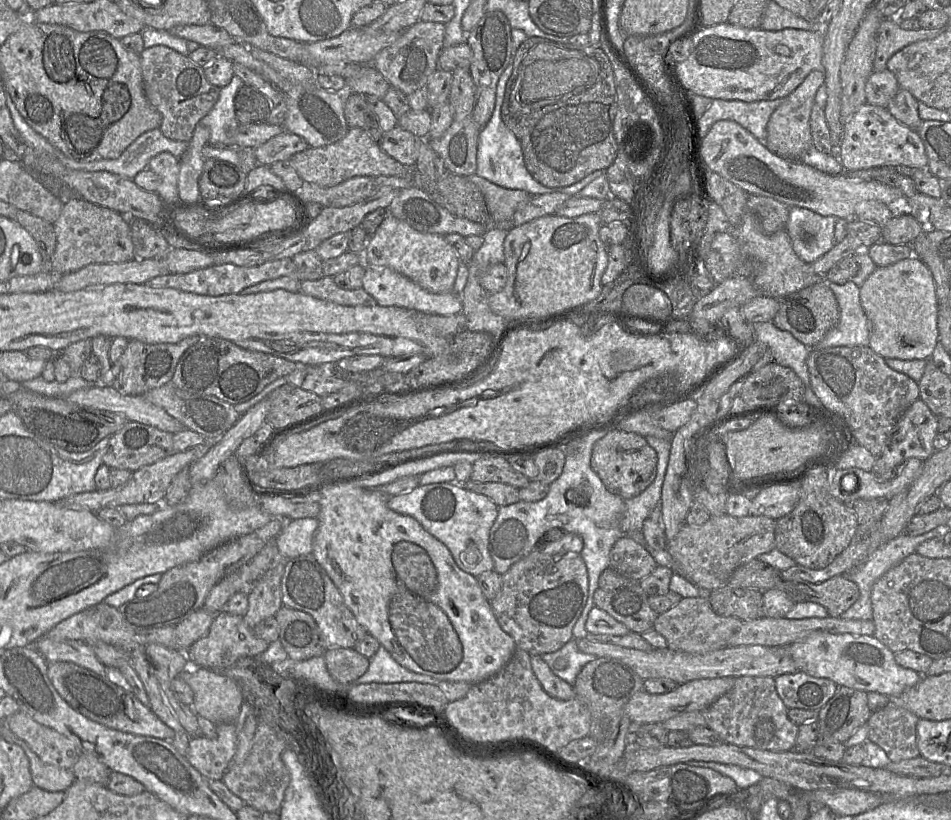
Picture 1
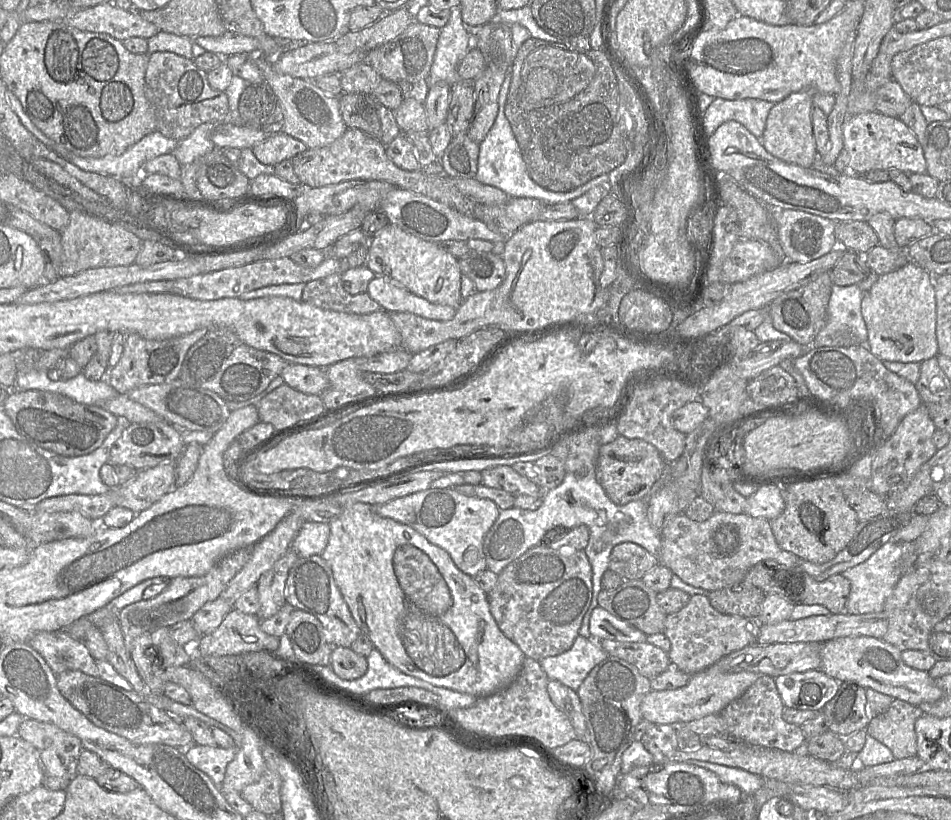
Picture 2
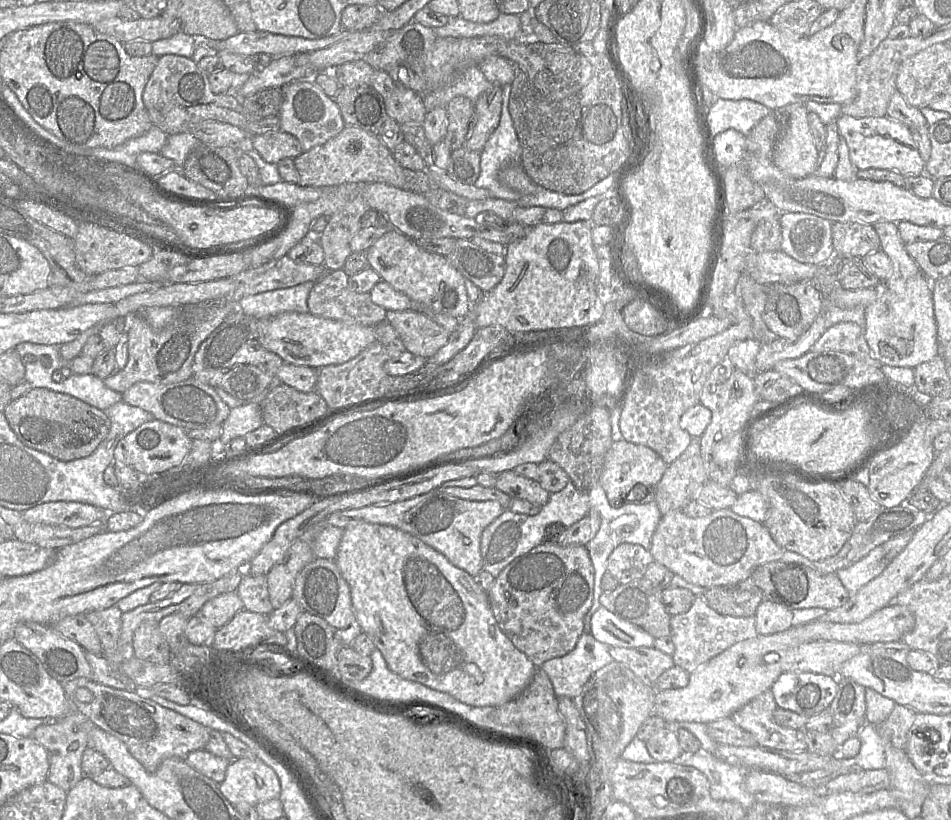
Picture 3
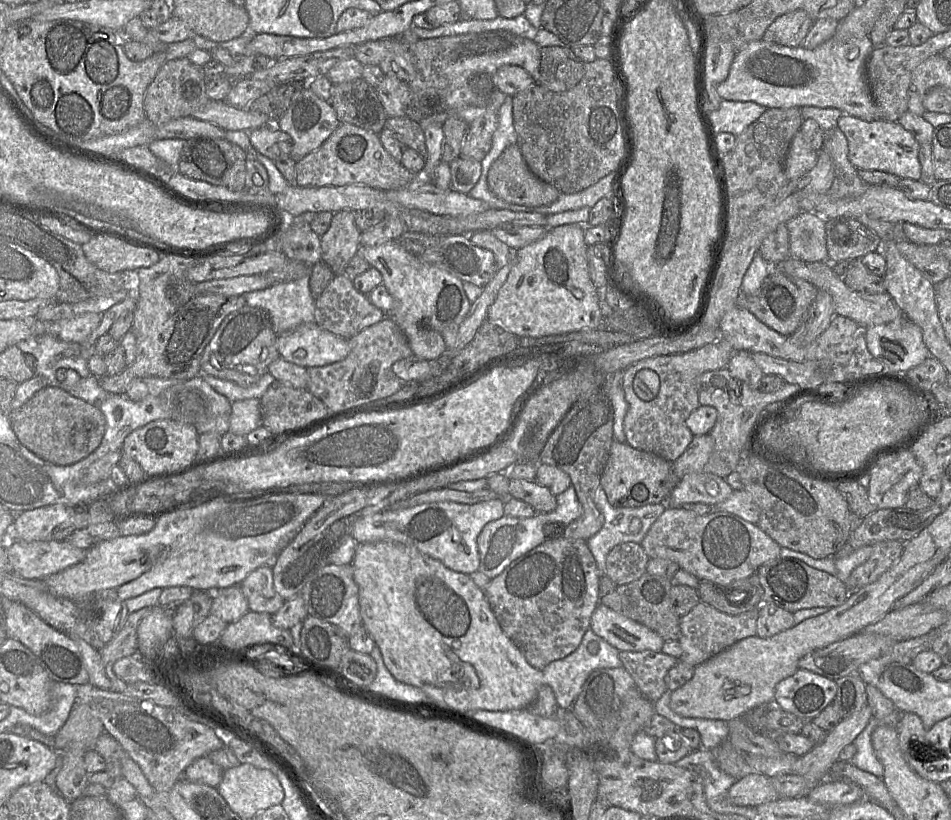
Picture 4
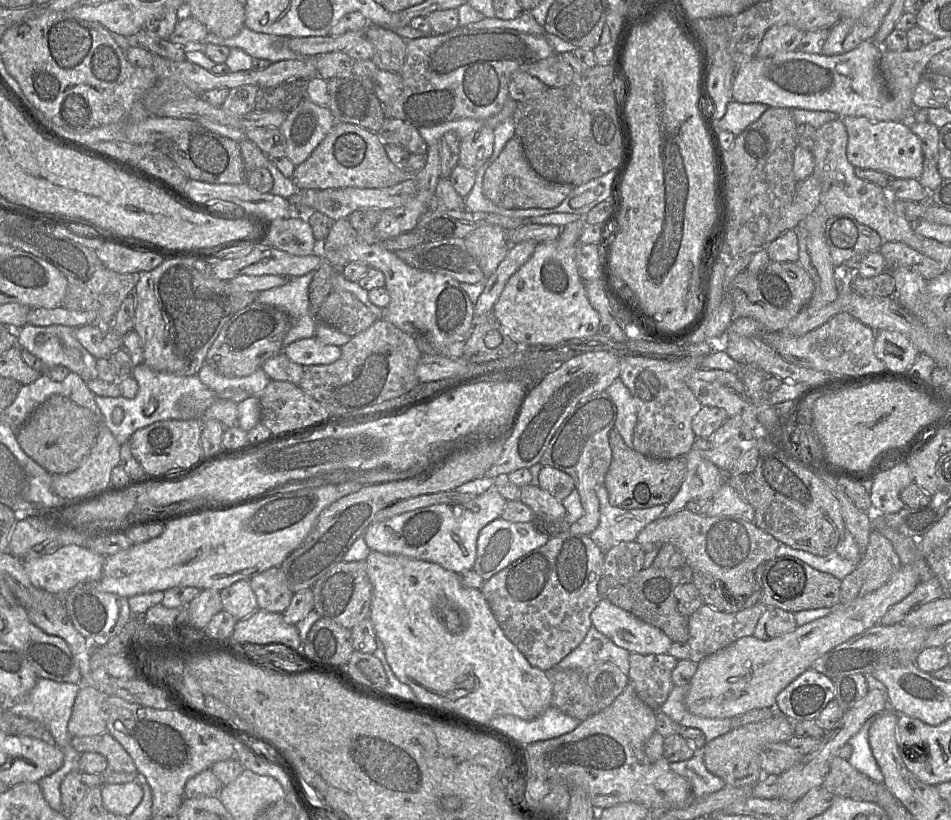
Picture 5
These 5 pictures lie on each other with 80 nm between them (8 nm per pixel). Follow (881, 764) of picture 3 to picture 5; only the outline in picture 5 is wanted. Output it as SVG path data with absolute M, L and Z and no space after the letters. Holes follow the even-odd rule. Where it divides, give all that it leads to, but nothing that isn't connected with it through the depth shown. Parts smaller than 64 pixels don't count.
M874 717L868 719L849 740L848 744L852 747L852 754L847 761L869 779L884 783L884 775L876 763L868 741L868 731L873 721Z

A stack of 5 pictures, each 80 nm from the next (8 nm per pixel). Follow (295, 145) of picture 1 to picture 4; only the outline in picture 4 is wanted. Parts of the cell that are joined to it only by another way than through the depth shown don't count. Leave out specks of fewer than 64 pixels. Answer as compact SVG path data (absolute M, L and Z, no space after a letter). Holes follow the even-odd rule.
M275 124L249 131L249 138L251 146L255 151L273 161L280 156L289 156L293 148L292 138L287 133L276 127Z

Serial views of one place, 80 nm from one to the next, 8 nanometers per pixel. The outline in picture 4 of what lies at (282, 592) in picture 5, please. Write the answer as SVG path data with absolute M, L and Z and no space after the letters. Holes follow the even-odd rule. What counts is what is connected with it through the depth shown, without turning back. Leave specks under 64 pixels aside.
M269 565L252 571L239 585L250 611L273 615L285 600L275 591L273 572Z

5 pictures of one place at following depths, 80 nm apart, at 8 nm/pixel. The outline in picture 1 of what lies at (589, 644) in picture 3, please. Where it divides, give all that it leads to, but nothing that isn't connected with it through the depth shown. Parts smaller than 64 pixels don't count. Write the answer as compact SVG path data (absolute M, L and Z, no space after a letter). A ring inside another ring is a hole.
M574 638L559 650L542 655L552 672L572 686L583 666L596 658L595 655L581 652Z

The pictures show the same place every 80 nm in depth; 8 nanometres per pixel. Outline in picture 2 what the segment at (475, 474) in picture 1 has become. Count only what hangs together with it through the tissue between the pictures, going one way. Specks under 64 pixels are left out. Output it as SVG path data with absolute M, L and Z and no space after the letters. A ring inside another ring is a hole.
M496 466L484 469L480 473L481 484L504 490L514 497L519 495L543 496L544 491L538 483L520 475L511 466Z

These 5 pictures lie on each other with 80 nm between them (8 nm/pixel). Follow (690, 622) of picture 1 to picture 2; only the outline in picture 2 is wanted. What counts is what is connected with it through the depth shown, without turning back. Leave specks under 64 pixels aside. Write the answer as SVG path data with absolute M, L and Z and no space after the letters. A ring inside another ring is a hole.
M693 595L682 609L666 616L663 634L671 643L668 655L672 667L693 675L734 651L756 644L760 626L758 618L722 614L711 606L707 595Z

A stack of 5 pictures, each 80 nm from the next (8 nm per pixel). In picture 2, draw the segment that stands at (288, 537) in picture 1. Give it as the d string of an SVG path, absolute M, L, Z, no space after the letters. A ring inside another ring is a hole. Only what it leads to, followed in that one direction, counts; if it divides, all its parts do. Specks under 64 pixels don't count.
M306 521L292 541L291 548L299 557L321 555L328 543L329 534L329 524Z

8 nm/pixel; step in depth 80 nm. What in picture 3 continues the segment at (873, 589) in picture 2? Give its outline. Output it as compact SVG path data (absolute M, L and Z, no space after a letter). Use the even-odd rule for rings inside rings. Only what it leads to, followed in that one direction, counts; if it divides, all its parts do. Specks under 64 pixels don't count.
M881 545L855 564L838 570L836 575L847 589L849 597L852 597L860 588L879 576L889 563Z

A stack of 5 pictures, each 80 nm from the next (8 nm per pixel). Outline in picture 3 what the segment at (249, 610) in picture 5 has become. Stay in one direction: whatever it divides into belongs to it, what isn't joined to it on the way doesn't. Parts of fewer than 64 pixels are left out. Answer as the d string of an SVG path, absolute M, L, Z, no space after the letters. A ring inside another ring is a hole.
M235 591L207 601L195 616L205 618L212 626L219 629L241 610L243 610L243 602Z

